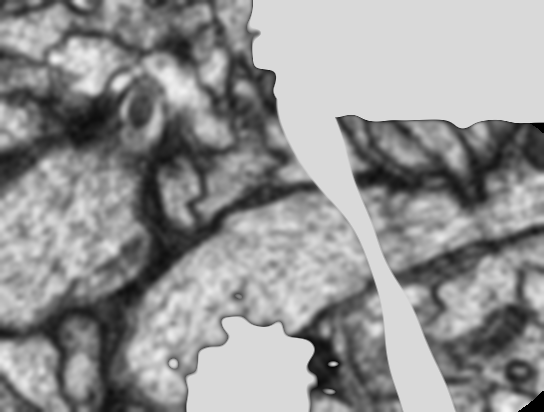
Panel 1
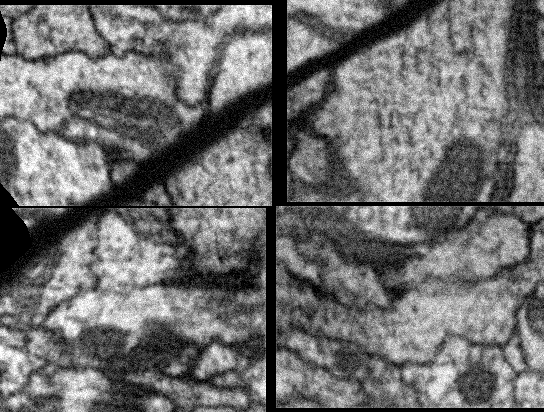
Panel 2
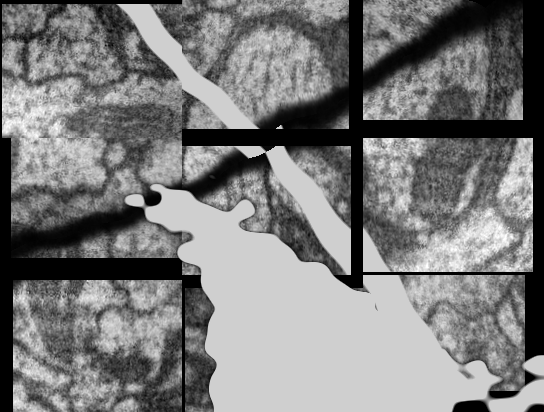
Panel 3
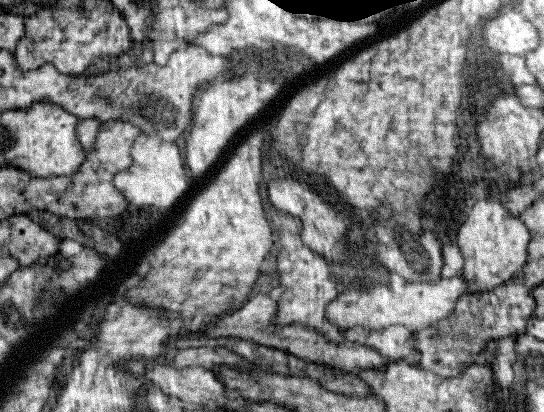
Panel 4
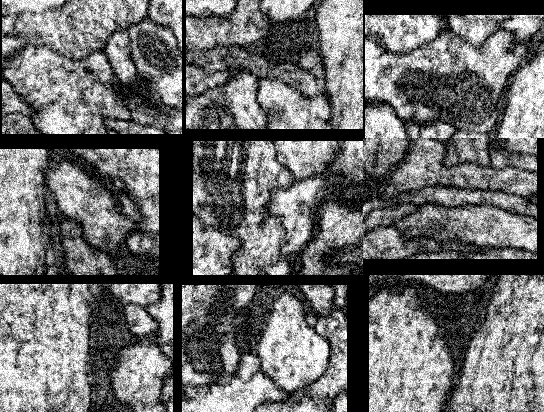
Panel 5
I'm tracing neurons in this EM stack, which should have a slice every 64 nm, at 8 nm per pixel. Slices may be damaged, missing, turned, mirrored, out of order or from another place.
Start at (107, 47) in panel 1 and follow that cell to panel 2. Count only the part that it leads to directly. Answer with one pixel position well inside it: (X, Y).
(541, 190)

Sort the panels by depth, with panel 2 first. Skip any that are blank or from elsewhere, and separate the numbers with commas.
2, 3, 5, 4, 1

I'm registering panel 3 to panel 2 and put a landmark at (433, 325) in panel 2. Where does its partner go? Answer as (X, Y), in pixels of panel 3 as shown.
(431, 293)

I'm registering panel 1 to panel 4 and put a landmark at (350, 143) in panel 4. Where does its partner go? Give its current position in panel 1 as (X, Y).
(105, 213)

